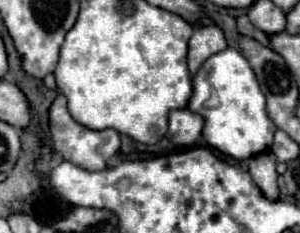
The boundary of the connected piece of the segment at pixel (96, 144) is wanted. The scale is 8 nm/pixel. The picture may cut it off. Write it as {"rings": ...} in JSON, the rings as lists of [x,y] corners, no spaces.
{"rings":[[[62,94],[56,96],[56,100],[50,106],[50,132],[54,138],[54,150],[68,162],[78,164],[86,170],[102,170],[108,166],[110,158],[118,152],[120,148],[120,136],[116,130],[106,128],[106,130],[90,130],[82,124],[78,124],[68,108],[66,108],[66,98]]]}

